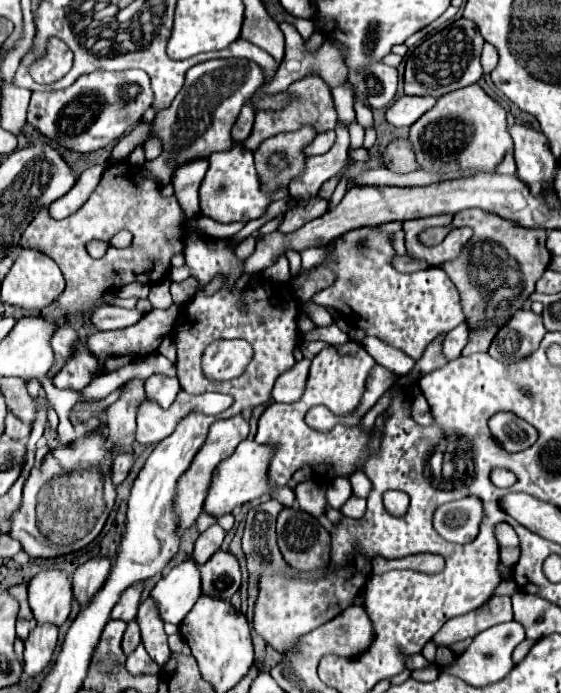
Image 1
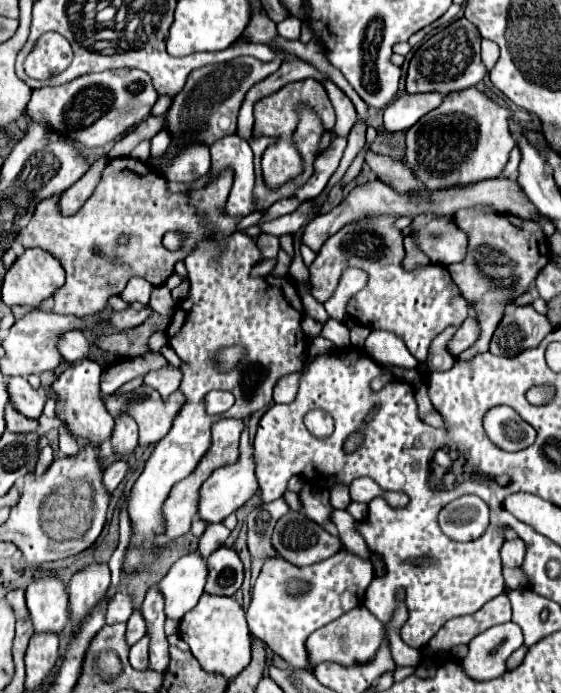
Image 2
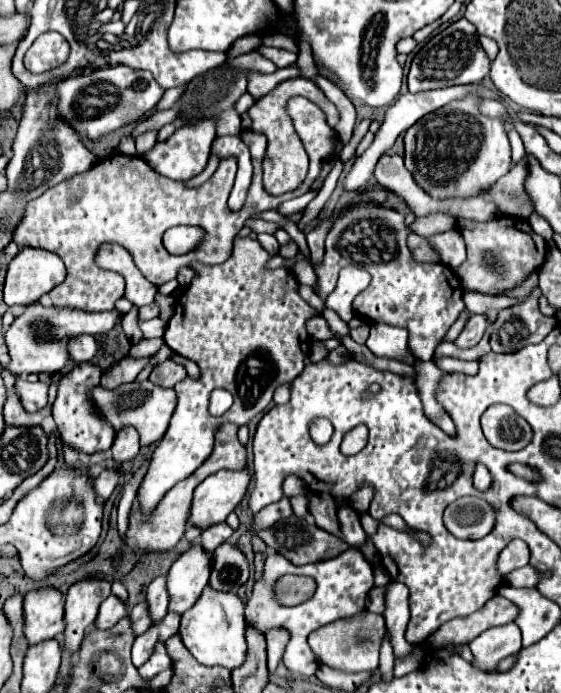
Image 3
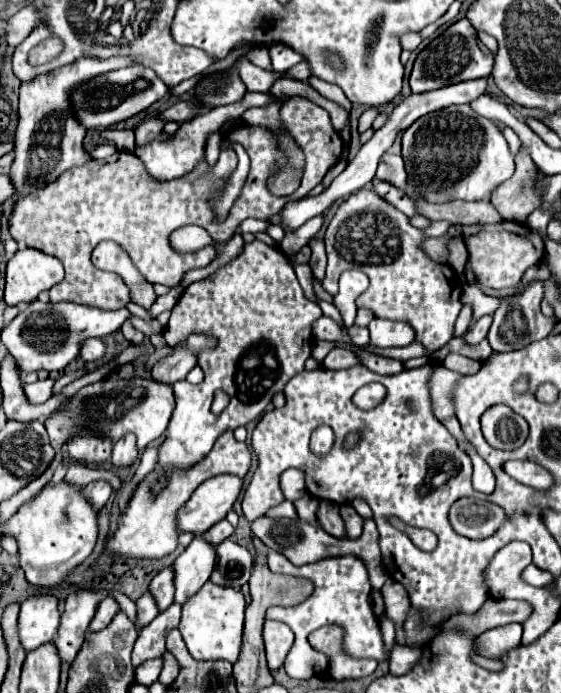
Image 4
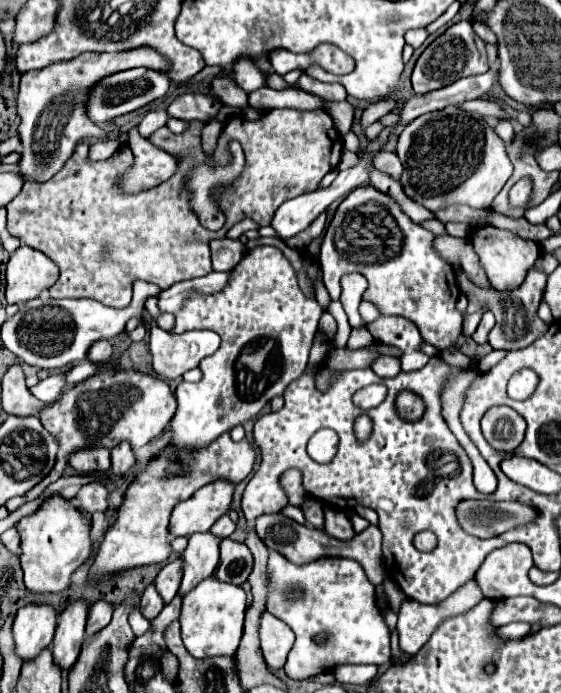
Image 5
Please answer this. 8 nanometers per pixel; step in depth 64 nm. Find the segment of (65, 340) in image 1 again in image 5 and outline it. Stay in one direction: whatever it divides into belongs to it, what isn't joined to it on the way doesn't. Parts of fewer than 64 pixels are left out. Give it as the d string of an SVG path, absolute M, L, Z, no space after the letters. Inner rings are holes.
M96 340L96 344L92 344L92 348L88 350L88 360L94 364L102 364L108 362L112 356L112 346L108 340Z

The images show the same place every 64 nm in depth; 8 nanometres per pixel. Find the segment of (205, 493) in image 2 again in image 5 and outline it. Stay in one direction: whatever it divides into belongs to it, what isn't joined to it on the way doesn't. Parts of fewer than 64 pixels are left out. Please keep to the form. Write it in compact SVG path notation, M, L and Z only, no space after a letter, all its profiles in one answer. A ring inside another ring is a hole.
M216 480L202 486L192 498L180 502L170 520L172 536L192 536L196 532L208 532L212 524L230 510L234 496L234 484L230 480Z

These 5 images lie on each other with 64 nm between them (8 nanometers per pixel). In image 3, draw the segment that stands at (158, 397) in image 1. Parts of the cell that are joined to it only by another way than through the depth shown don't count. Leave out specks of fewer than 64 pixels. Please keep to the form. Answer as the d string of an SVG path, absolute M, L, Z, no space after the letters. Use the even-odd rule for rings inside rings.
M166 360L158 366L154 366L148 380L154 382L156 386L160 386L160 388L174 388L180 380L184 380L184 376L186 376L184 366L172 362L172 360Z

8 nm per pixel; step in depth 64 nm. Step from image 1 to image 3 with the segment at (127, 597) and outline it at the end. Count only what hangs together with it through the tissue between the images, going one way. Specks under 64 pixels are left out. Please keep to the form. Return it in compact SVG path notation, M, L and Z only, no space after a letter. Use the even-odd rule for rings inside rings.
M110 594L100 604L100 612L98 612L98 618L96 618L96 626L98 628L112 628L118 620L122 620L126 616L128 616L126 604L120 598L116 598L114 594Z

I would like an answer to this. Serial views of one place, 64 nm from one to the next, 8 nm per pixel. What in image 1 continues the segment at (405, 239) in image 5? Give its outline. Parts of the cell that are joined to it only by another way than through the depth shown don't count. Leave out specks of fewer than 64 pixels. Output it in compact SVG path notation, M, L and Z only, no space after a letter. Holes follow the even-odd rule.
M358 228L334 246L336 282L312 296L318 306L332 306L348 326L360 328L366 336L378 336L382 342L400 348L410 358L418 360L426 346L440 334L450 332L464 322L460 296L454 284L440 268L426 268L412 274L400 274L390 266L396 254L390 244L390 234L376 228Z

